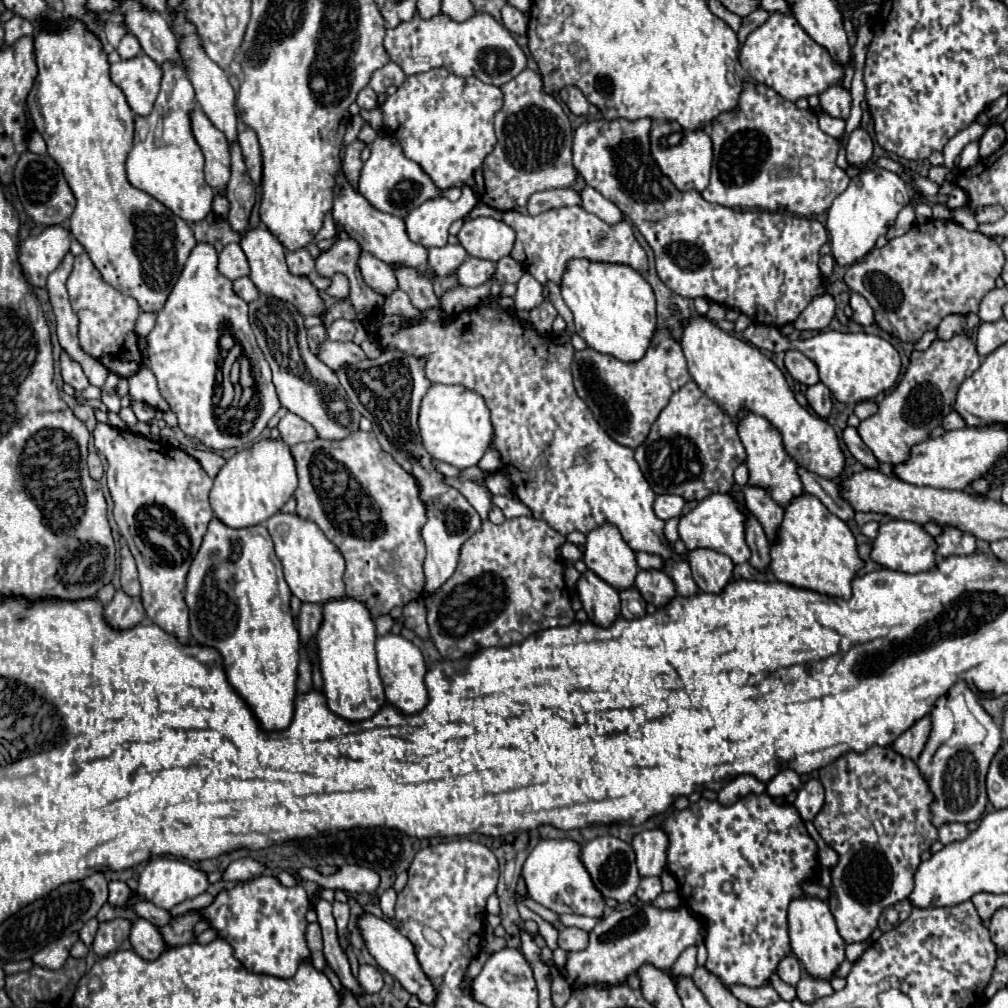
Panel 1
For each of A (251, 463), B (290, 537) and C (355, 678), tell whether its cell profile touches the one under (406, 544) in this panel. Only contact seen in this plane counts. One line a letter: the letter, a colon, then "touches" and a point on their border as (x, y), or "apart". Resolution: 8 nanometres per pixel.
A: touches (295, 470)
B: touches (331, 543)
C: touches (364, 604)

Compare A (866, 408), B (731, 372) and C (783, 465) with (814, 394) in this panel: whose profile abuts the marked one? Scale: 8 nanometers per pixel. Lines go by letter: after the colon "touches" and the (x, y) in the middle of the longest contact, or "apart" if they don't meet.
A: apart
B: touches (816, 414)
C: apart

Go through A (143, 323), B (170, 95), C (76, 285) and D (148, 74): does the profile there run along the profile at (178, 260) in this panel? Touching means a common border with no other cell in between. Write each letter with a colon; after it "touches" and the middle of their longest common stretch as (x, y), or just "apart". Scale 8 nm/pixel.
A: touches (149, 312)
B: touches (141, 189)
C: touches (112, 285)
D: touches (121, 91)

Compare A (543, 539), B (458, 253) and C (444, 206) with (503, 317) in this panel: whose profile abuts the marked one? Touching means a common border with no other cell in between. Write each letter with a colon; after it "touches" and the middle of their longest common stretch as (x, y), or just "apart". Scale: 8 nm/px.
A: touches (549, 525)
B: apart
C: apart

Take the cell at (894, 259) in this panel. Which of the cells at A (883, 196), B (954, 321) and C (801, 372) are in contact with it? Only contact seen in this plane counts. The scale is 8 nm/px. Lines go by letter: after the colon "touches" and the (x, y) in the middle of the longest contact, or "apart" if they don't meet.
A: touches (863, 258)
B: touches (948, 315)
C: apart

